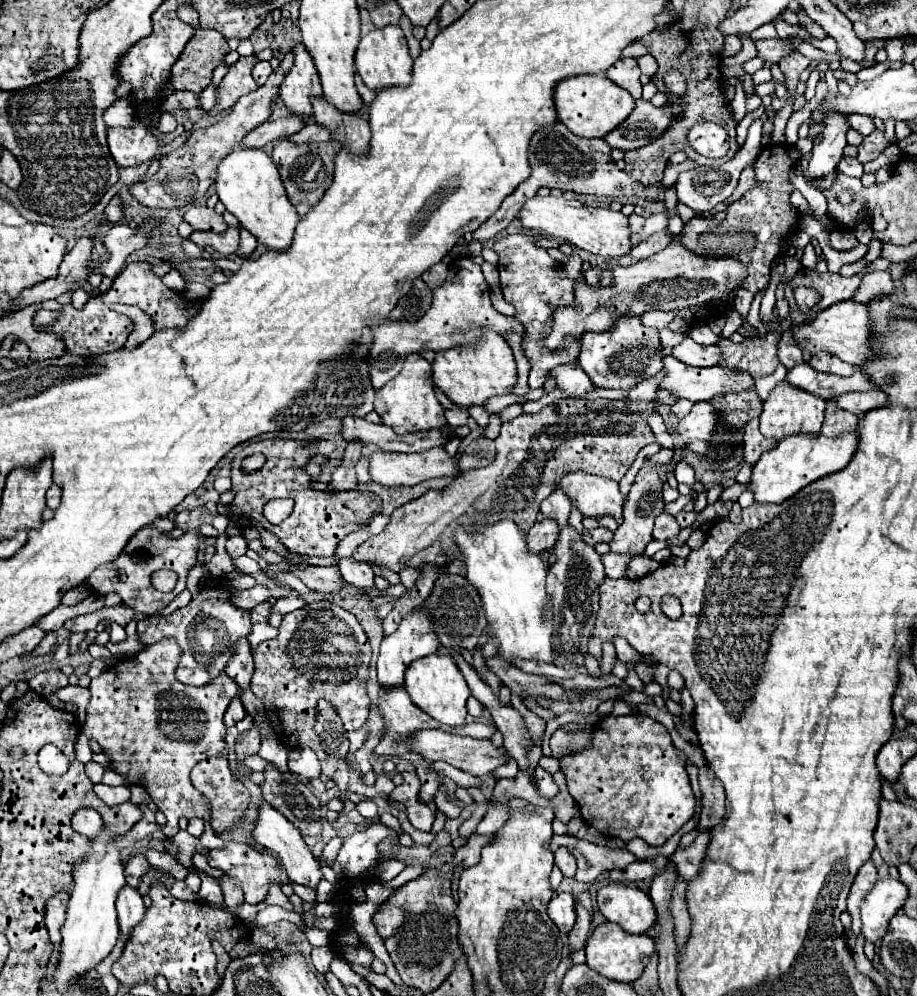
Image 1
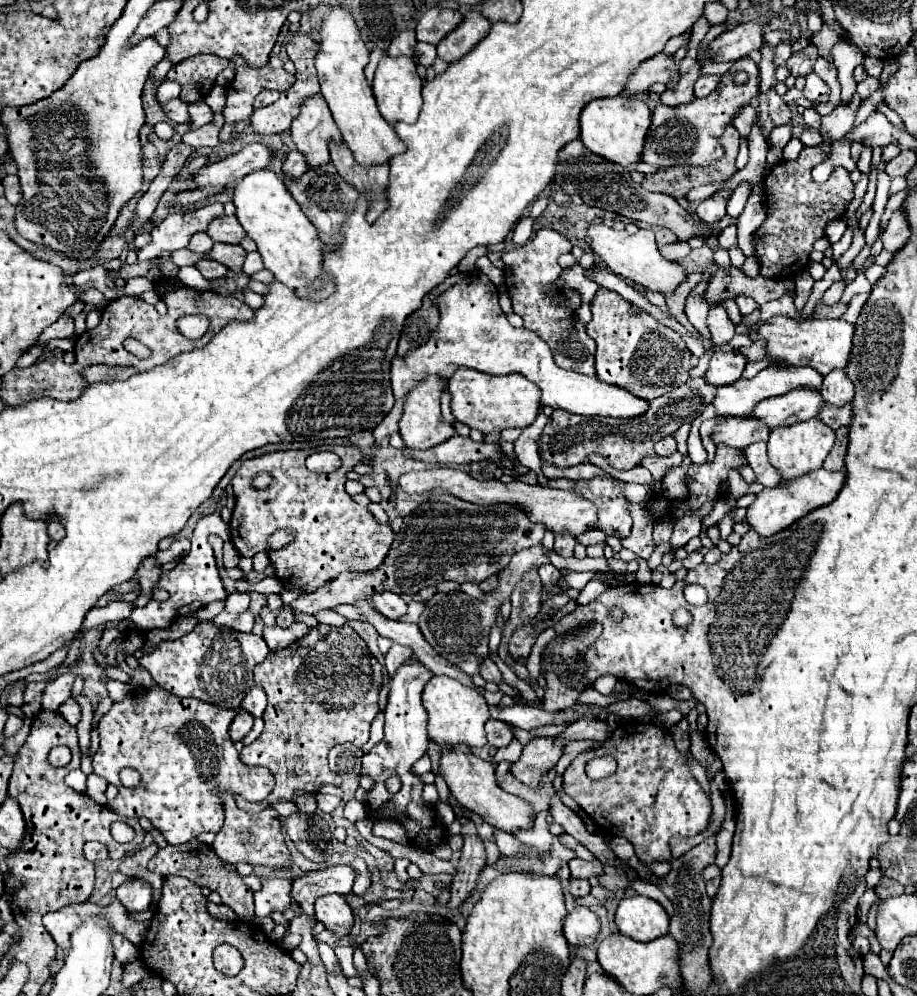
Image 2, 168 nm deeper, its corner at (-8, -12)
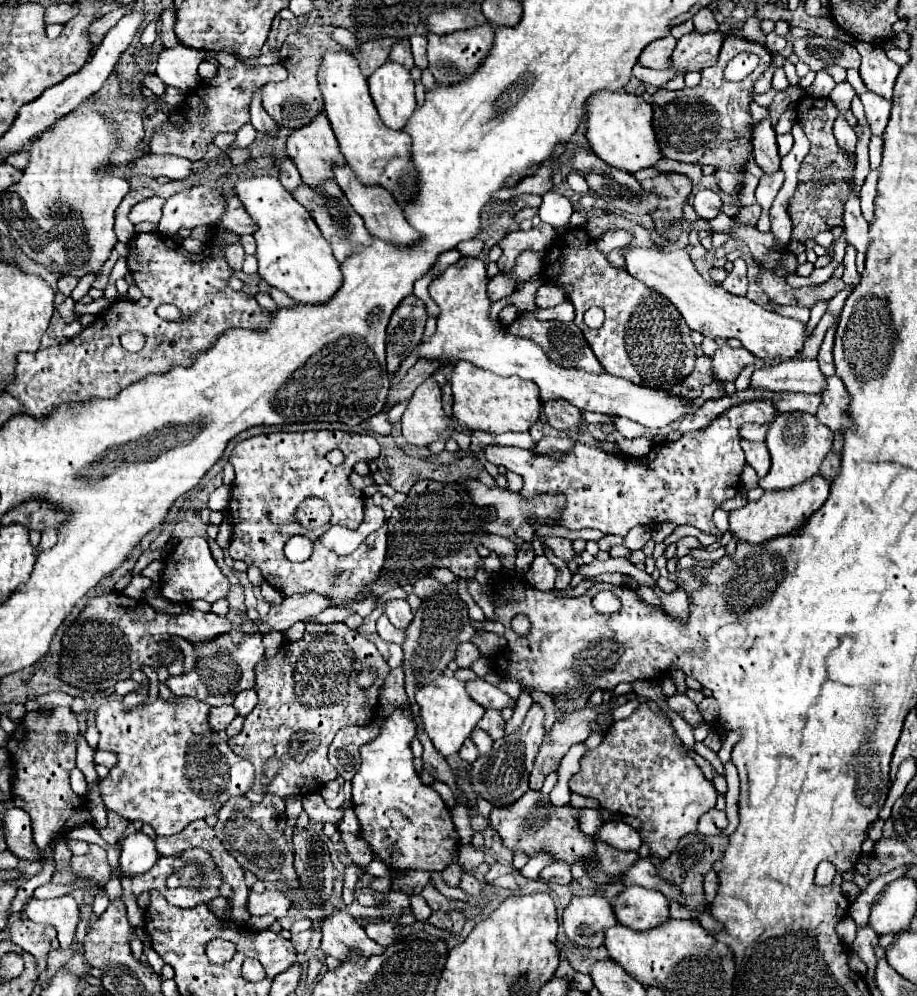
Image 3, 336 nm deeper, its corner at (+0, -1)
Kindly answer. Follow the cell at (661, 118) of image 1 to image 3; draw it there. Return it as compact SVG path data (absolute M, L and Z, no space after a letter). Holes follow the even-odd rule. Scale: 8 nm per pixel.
M726 36L720 56L718 56L718 64L712 68L706 68L702 72L702 82L696 88L682 88L678 92L664 92L658 90L654 94L654 130L656 130L656 138L658 144L662 148L662 154L666 158L678 160L678 162L690 162L690 164L710 164L716 170L716 184L718 188L728 194L728 196L738 196L742 190L742 172L746 172L746 164L752 158L752 128L754 128L754 120L750 114L750 104L754 102L754 82L758 80L758 76L770 66L772 62L772 54L766 46L758 44L758 42L750 42L746 38L738 38L738 36ZM740 52L754 52L760 56L760 66L742 82L728 82L724 78L724 66Z

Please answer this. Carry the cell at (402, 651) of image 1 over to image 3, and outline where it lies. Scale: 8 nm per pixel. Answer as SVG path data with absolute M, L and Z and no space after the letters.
M396 710L392 716L386 718L386 724L382 726L380 736L374 742L364 744L360 748L362 768L352 778L352 806L360 820L360 830L362 830L360 838L364 838L370 844L376 860L384 862L388 868L398 870L402 874L406 874L406 870L442 872L454 860L452 854L458 852L460 842L458 842L458 834L456 834L450 810L446 808L444 800L430 786L424 786L414 770L412 750L410 750L410 742L414 736L416 736L416 726L406 716L404 710Z

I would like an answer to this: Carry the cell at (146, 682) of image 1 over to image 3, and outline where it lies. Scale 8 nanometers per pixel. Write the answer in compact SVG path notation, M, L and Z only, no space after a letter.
M158 698L144 708L132 708L124 712L122 702L108 700L96 712L96 726L100 732L100 750L116 752L118 764L102 780L102 798L106 810L112 810L128 822L140 820L150 824L158 836L170 836L182 832L192 820L216 814L228 798L244 796L254 782L254 766L248 760L236 756L226 742L216 744L220 736L206 724L206 704L198 704L194 698L178 698L178 702L164 702Z

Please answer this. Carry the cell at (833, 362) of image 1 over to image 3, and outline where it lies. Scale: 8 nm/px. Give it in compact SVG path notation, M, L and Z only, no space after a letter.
M830 376L828 388L822 392L822 404L816 412L816 418L828 426L832 432L848 432L854 430L854 422L850 420L850 394L844 382L838 376Z

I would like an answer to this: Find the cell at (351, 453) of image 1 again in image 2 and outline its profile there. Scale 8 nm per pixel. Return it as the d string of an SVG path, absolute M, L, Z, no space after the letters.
M402 399L394 403L392 411L386 415L386 419L372 431L374 433L374 445L372 447L386 447L392 433L398 431L398 419L402 415Z

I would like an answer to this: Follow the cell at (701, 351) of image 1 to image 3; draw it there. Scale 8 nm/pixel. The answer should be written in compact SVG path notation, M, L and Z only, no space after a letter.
M724 344L712 356L712 362L714 362L714 374L718 380L734 382L748 364L756 362L756 356L746 348L730 348L728 344Z

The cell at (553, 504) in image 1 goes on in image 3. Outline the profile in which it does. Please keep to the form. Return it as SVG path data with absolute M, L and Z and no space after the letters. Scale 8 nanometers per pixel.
M548 538L548 540L546 540L546 546L548 546L558 558L562 558L562 560L566 560L566 562L570 562L570 560L576 556L576 552L574 552L574 548L572 548L572 542L566 540L566 538Z

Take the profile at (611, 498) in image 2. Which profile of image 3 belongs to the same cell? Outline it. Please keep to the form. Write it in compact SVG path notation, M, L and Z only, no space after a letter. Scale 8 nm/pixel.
M768 400L746 402L726 410L704 432L686 432L676 442L658 444L644 458L606 454L598 438L580 430L572 436L574 448L560 460L508 446L488 446L486 460L522 476L524 500L548 492L562 494L566 506L556 524L568 530L596 528L602 534L626 536L634 526L654 528L658 522L674 522L676 526L690 524L706 534L722 536L712 514L740 488L740 472L746 464L744 454L740 454L740 426L746 422L764 424L774 418L774 406Z

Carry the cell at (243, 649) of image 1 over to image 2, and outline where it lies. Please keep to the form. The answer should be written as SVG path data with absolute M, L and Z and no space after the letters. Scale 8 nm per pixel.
M254 685L254 687L246 693L246 697L244 697L244 701L242 701L242 709L246 709L248 713L252 713L254 717L262 717L264 709L266 709L266 693L262 691L260 685Z

